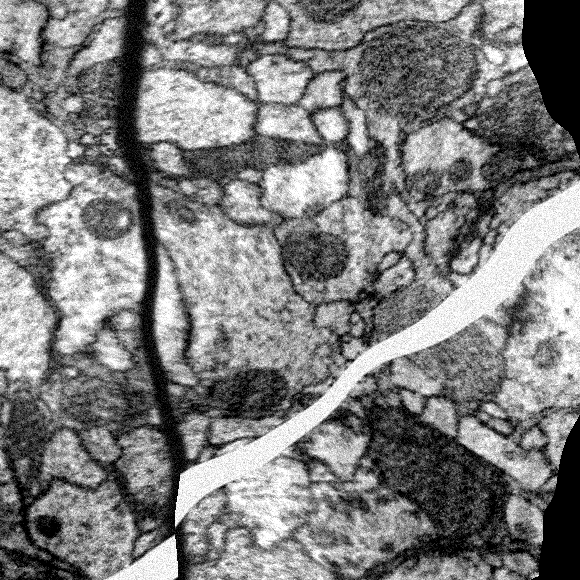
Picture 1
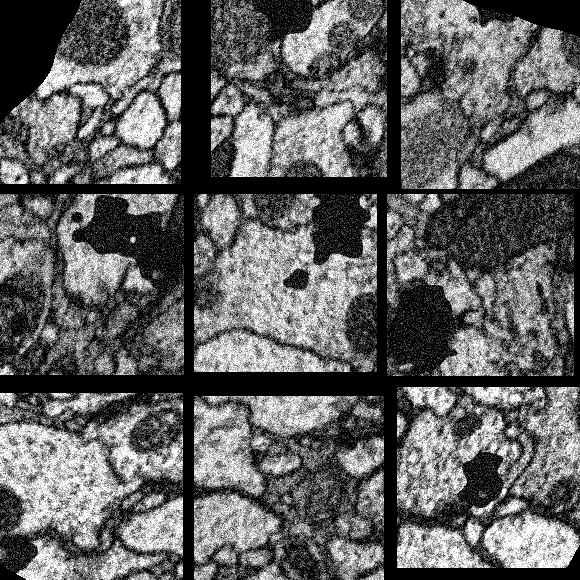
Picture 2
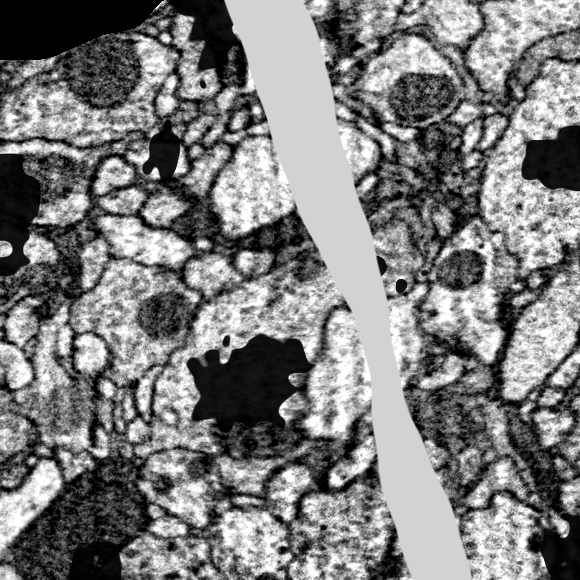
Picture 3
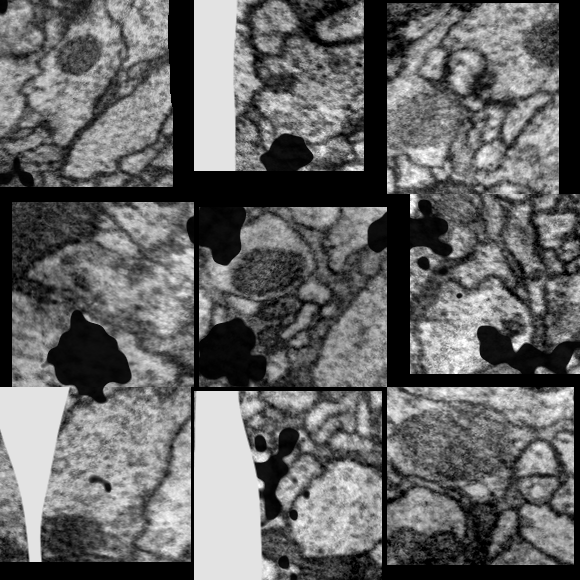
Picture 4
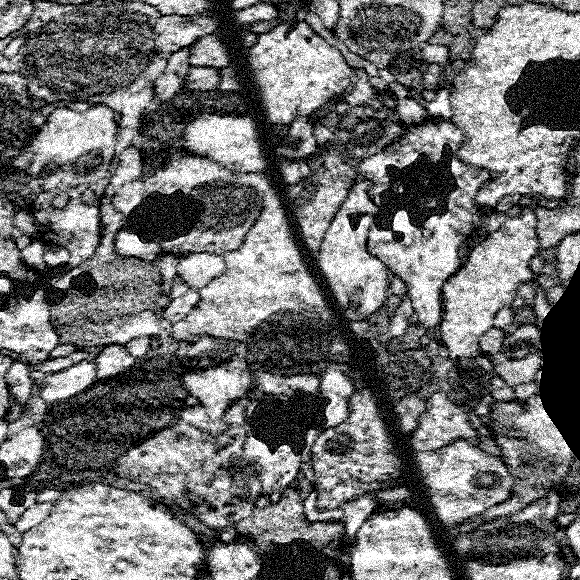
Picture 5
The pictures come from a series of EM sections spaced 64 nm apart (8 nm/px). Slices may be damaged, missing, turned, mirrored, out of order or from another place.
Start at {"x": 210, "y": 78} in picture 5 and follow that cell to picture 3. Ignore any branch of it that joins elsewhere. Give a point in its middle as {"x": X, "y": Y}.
{"x": 126, "y": 201}

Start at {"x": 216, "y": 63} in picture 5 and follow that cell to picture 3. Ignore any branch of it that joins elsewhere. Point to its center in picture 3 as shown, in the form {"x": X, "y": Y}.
{"x": 115, "y": 174}

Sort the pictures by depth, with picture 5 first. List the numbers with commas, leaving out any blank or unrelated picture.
5, 1, 2, 4, 3

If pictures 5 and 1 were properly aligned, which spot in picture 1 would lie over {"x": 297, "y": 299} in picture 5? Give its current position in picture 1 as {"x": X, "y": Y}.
{"x": 250, "y": 361}

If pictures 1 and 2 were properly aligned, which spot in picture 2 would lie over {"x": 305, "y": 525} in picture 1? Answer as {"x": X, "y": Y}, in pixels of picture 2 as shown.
{"x": 512, "y": 360}

